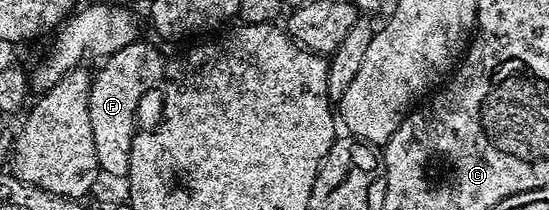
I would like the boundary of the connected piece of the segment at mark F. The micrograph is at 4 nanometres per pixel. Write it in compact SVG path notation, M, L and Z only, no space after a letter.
M137 40L117 52L113 52L102 63L99 71L94 71L89 92L89 124L93 124L93 144L97 148L97 164L104 175L111 178L126 179L129 172L129 158L133 152L133 140L137 133L135 121L139 118L139 105L143 97L165 78L165 57L151 42Z

